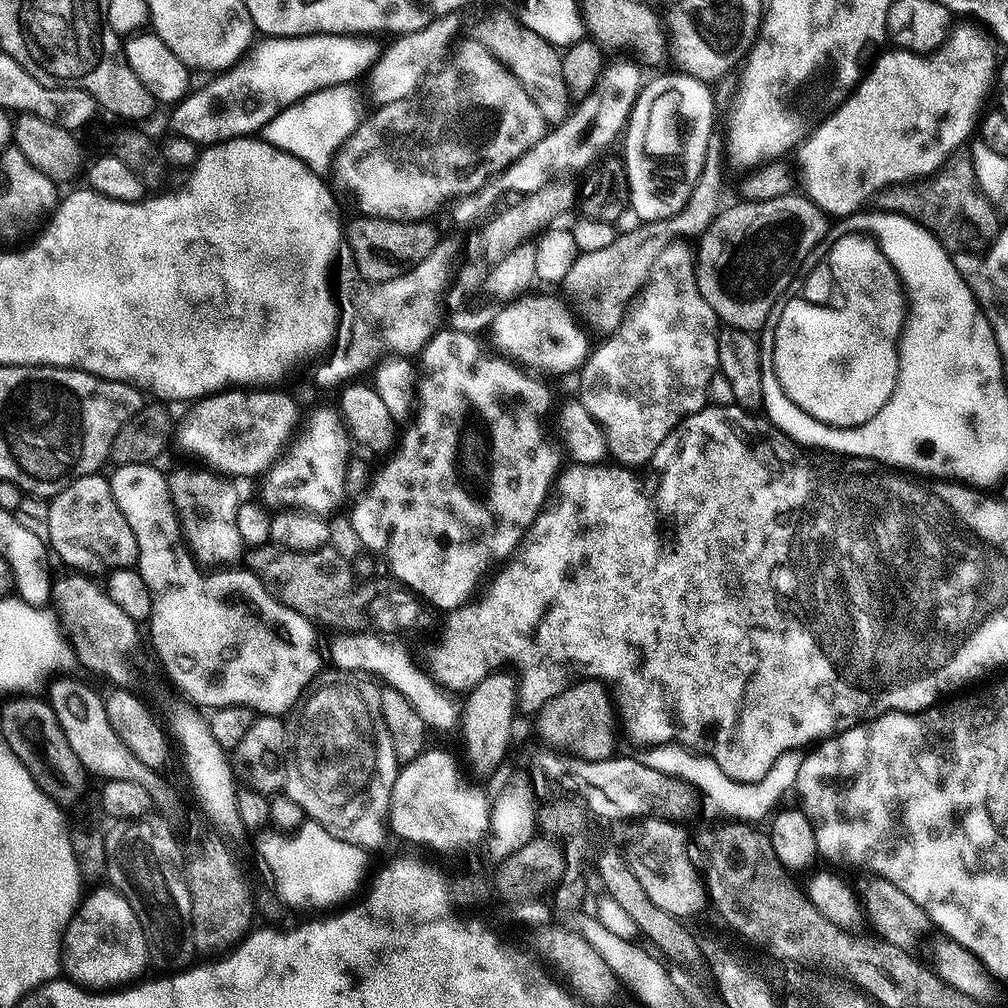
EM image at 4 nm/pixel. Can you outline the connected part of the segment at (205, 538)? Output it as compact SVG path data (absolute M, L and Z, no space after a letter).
M180 468L168 476L168 489L172 492L172 505L179 517L183 539L189 552L201 565L239 565L236 563L239 560L241 563L246 552L242 534L238 534L238 506L242 502L242 496L229 477L196 468Z

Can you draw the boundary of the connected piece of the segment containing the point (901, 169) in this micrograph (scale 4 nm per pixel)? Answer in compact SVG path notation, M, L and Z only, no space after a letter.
M964 22L964 25L953 27L948 33L947 40L944 41L941 48L927 54L917 54L915 52L905 52L903 50L891 50L892 52L881 51L872 69L867 69L866 75L857 85L856 91L836 109L832 115L825 117L815 127L815 130L804 140L798 149L800 155L799 173L802 175L802 182L806 184L806 195L809 200L813 200L822 211L828 213L829 217L836 218L852 218L857 215L865 207L864 204L873 199L877 192L881 192L883 188L889 188L892 184L903 184L913 180L930 176L948 161L949 156L953 155L964 143L969 143L968 135L975 133L978 128L978 121L981 119L982 113L985 111L984 103L988 100L988 95L993 95L994 85L998 80L998 55L996 56L996 48L998 44L995 39L983 27L977 26L972 22Z

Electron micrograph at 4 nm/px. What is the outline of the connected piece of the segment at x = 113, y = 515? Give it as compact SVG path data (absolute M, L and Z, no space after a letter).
M80 476L71 480L49 503L52 505L48 508L46 540L51 551L55 555L57 552L62 563L69 564L72 567L69 569L80 574L107 574L115 568L133 567L140 559L138 542L134 530L130 530L130 522L126 522L122 510L118 510L118 502L114 502L108 476Z

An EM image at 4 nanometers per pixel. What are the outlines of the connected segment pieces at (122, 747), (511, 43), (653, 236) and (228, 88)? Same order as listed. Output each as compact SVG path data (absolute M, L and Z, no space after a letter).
M68 678L57 679L51 685L52 694L48 694L46 699L66 734L66 742L70 742L70 750L78 754L78 762L82 762L84 771L89 774L106 770L112 772L116 768L116 760L134 761L130 746L126 746L126 742L114 734L114 726L110 726L110 718L106 718L105 697L99 696L90 685L80 680L64 679Z
M492 12L489 16L484 16L476 24L474 39L498 62L502 62L522 82L526 94L530 94L534 106L538 106L542 114L545 125L555 126L560 124L570 113L570 97L566 90L566 81L562 78L561 53L558 48L546 40L539 37L534 30L530 30L522 24L514 15L508 12Z
M716 150L709 151L698 186L694 188L694 194L690 196L679 214L669 220L641 223L636 226L640 228L632 228L629 232L621 231L614 238L614 242L610 242L610 246L606 246L603 250L590 250L577 255L574 266L570 266L570 274L566 274L562 282L562 289L564 288L565 292L563 295L577 309L580 307L588 315L588 320L594 327L608 327L608 330L617 327L626 309L647 284L648 275L652 273L656 259L675 241L672 240L675 236L693 236L693 238L703 236L722 210L720 191L724 188L723 167L725 168L725 165L722 163L721 153L719 156Z
M322 32L314 36L270 36L261 39L261 44L259 41L259 43L245 55L240 63L233 64L231 68L213 75L211 79L209 79L212 81L210 81L209 84L202 85L200 89L197 87L195 90L189 91L188 95L171 109L172 120L170 116L170 128L171 124L173 128L171 131L177 136L181 136L187 140L193 140L198 146L220 144L224 140L238 140L242 136L259 133L282 109L288 108L290 105L296 103L297 100L301 100L304 96L309 96L311 92L321 92L324 88L333 88L339 84L352 84L356 82L356 79L358 79L360 75L361 79L365 74L371 72L372 67L376 65L376 61L380 59L380 53L382 51L382 44L379 44L376 40L379 39L373 38L368 34L333 34L331 32Z

